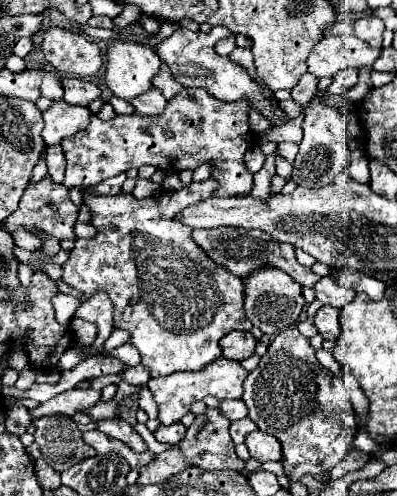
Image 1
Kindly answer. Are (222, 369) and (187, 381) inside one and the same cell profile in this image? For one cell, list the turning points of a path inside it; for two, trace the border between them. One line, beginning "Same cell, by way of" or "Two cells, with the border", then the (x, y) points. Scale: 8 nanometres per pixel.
Same cell, by way of (189, 380)

